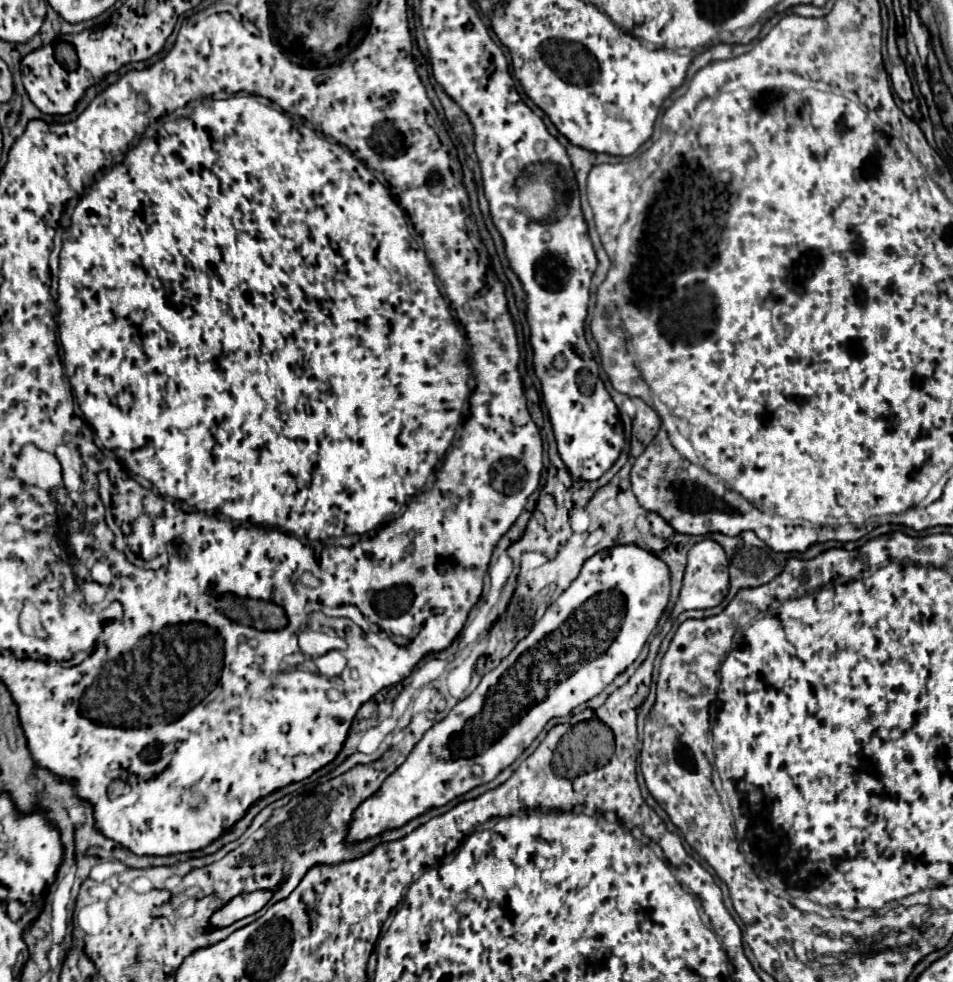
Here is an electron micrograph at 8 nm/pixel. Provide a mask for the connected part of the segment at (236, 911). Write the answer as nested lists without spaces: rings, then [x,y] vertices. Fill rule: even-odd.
[[[258,889],[252,893],[240,893],[234,899],[230,899],[226,905],[222,905],[220,909],[216,909],[212,913],[212,917],[208,919],[212,929],[224,929],[230,927],[232,923],[258,913],[262,907],[266,907],[266,903],[274,897],[274,891],[268,889]]]

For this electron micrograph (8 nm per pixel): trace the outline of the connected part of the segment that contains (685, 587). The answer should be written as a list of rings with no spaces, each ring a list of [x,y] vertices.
[[[702,539],[688,551],[688,565],[684,573],[684,583],[680,589],[680,597],[674,605],[676,615],[680,615],[686,609],[710,609],[722,603],[722,599],[728,593],[728,559],[722,549],[714,539]]]

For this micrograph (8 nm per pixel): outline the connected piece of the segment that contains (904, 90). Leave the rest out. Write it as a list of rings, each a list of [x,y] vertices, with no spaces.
[[[890,75],[890,79],[892,79],[892,87],[894,87],[896,95],[902,101],[910,101],[914,97],[912,83],[910,83],[910,77],[908,75]]]

